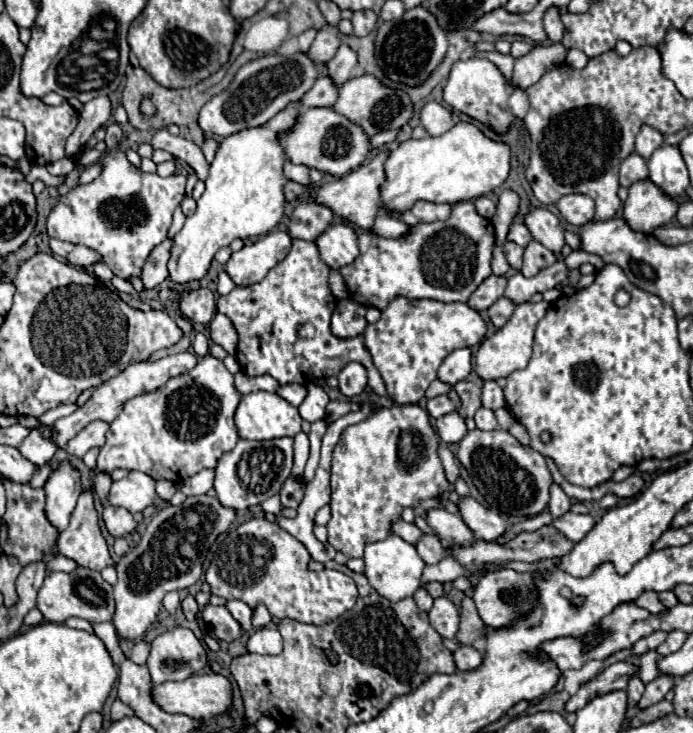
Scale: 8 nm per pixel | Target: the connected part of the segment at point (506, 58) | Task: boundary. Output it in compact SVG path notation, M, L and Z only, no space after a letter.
M474 51L472 57L486 57L486 59L490 59L506 75L506 79L512 83L512 67L514 67L514 57L512 55L502 55L498 51L490 51L490 53Z

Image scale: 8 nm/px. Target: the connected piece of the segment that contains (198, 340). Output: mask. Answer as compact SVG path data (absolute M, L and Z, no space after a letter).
M197 333L195 335L195 339L192 343L193 350L196 355L198 356L206 356L209 354L209 341L208 338L202 334L202 333Z

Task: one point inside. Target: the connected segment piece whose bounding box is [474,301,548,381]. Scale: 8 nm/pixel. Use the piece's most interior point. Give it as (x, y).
(509, 349)

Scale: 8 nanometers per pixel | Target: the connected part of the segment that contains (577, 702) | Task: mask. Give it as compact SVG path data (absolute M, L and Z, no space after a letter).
M614 663L610 667L606 667L598 677L590 679L588 683L584 683L576 695L572 695L566 703L566 711L574 713L578 709L582 709L588 701L592 701L598 695L610 693L610 691L618 691L618 689L626 689L628 677L632 677L638 671L636 663Z

